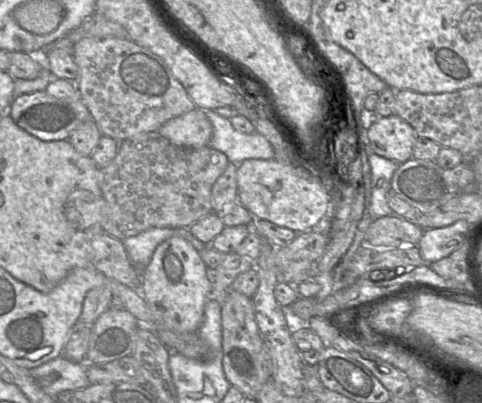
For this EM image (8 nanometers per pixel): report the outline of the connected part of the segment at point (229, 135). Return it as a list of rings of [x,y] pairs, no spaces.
[[[233,107],[204,111],[212,125],[212,137],[208,146],[224,153],[237,168],[249,159],[275,158],[274,149],[264,136],[258,132],[246,134],[234,129],[230,119],[238,113]]]

